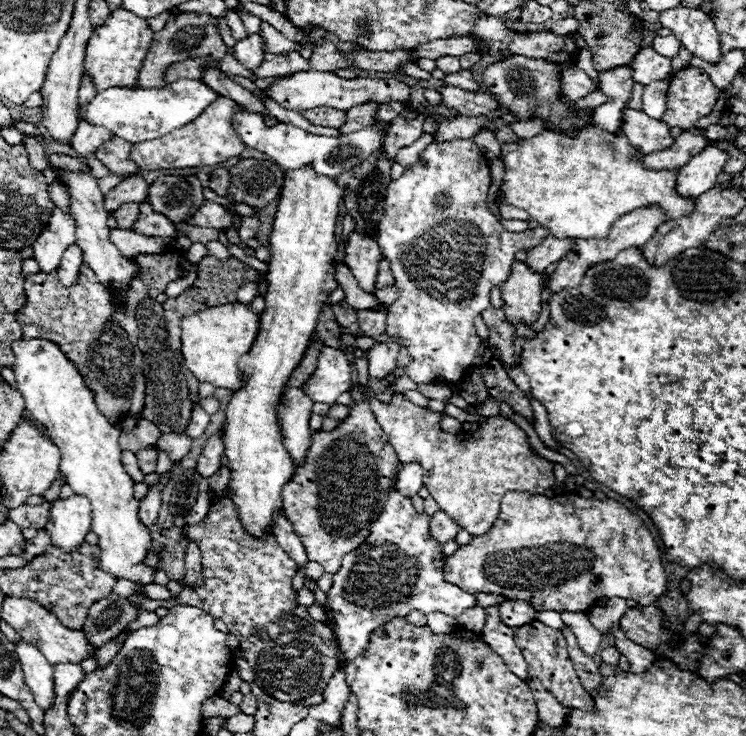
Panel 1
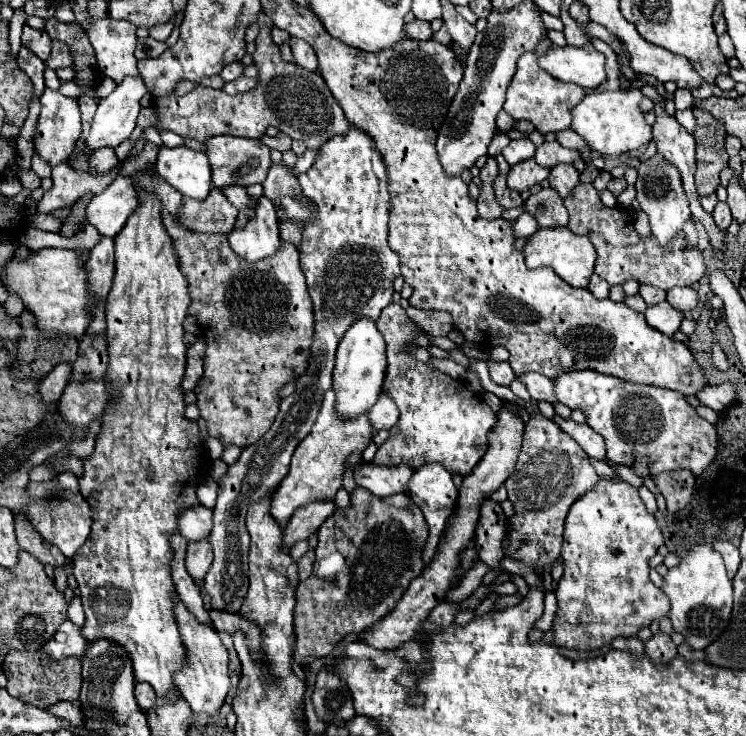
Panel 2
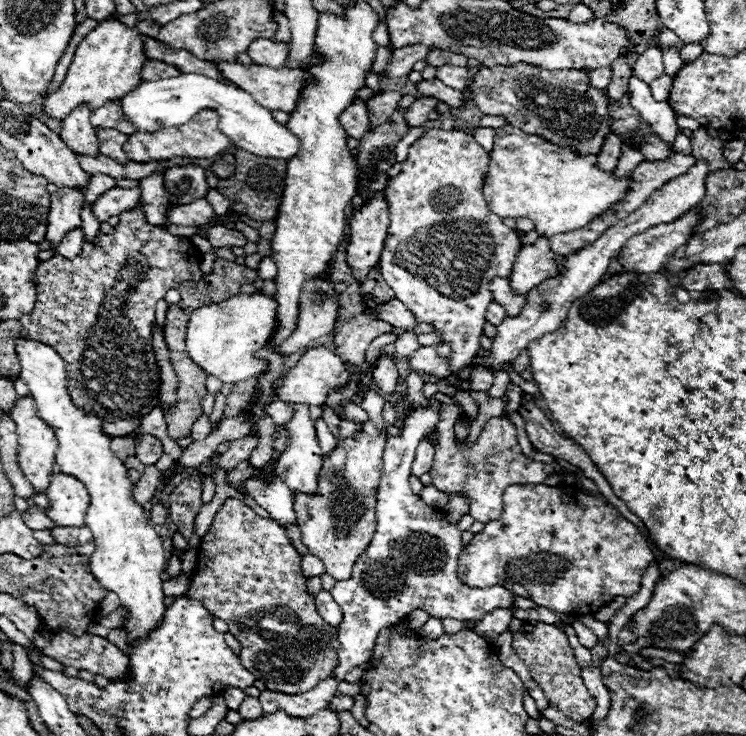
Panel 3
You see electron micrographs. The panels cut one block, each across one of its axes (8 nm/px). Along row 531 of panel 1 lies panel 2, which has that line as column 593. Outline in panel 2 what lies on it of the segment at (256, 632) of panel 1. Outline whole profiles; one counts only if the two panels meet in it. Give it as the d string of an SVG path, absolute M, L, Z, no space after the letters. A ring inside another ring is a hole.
M578 184L574 192L564 198L564 206L570 214L568 228L580 236L590 238L598 252L596 274L608 280L610 284L624 284L626 280L636 278L640 284L652 284L656 288L670 290L674 286L690 286L706 274L700 250L690 248L686 244L684 234L676 236L666 248L656 244L654 236L640 238L634 230L632 212L620 206L606 208L592 184Z

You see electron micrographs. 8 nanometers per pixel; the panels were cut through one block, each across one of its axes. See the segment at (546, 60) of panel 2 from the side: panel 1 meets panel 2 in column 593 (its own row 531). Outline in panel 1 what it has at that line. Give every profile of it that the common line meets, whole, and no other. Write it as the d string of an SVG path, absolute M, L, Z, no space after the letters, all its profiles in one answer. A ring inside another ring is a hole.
M70 496L68 500L54 500L46 532L54 546L70 554L76 550L92 526L92 506L84 496Z

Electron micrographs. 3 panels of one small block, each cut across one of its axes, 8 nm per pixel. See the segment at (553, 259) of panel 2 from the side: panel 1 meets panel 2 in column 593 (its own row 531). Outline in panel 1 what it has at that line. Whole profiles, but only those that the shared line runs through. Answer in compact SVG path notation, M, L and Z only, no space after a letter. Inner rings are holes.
M306 166L284 172L280 204L270 234L270 262L268 288L264 294L266 308L260 314L258 336L244 358L240 358L240 372L244 372L244 386L238 388L226 408L224 424L224 454L232 478L228 490L234 502L238 520L254 538L274 534L272 518L282 508L282 486L294 474L294 462L284 448L284 434L278 422L278 404L282 402L284 386L290 374L300 366L308 348L310 336L316 330L324 300L336 290L332 274L336 256L334 226L338 218L338 204L344 190L332 178L318 178Z

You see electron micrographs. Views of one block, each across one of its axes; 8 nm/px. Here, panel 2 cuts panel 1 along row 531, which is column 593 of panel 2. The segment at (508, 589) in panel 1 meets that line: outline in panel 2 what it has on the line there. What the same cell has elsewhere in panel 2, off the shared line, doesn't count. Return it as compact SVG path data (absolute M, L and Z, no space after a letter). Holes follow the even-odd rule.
M600 480L578 504L574 504L564 524L564 576L558 582L556 598L558 612L554 618L554 644L566 648L600 648L610 644L616 636L636 636L642 626L650 626L652 620L660 620L668 614L668 596L652 584L648 578L648 560L664 544L656 518L646 510L638 496L638 490L628 482Z

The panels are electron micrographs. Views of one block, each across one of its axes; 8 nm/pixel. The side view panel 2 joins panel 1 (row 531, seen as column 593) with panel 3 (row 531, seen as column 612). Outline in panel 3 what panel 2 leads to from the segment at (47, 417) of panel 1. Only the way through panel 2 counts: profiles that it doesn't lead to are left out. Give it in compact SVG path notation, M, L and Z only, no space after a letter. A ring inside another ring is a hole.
M24 338L16 340L16 354L18 354L20 366L22 366L20 374L18 374L20 380L30 388L30 394L36 402L36 410L38 410L40 418L44 418L56 430L56 438L58 438L56 462L58 462L60 470L64 474L70 474L70 476L78 478L88 488L90 508L88 508L88 514L86 514L86 526L90 528L90 532L94 536L94 544L96 544L96 550L90 558L90 572L106 590L116 592L118 600L120 600L120 606L126 608L128 618L124 620L122 628L128 634L128 644L132 646L138 638L148 640L150 632L164 618L164 610L166 610L164 592L162 592L162 578L160 578L160 574L166 570L164 568L166 566L166 556L164 556L162 540L152 530L152 524L146 518L142 506L136 504L134 498L132 498L132 482L128 480L126 466L122 464L120 458L116 458L110 452L110 440L112 438L102 434L98 418L92 418L92 416L84 414L78 406L72 404L70 394L66 390L68 378L66 378L66 370L64 370L64 360L56 354L56 350L52 350L52 346L46 346L46 344L36 342L36 340L24 340Z

